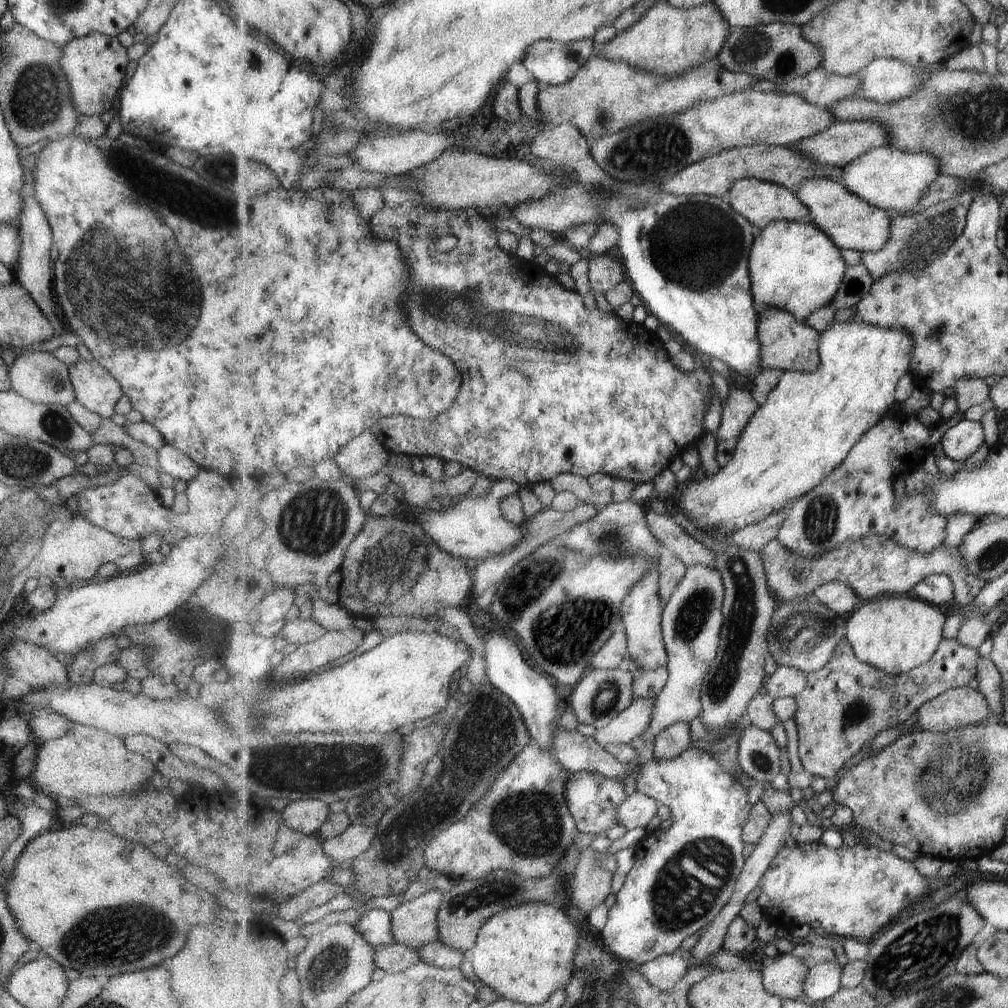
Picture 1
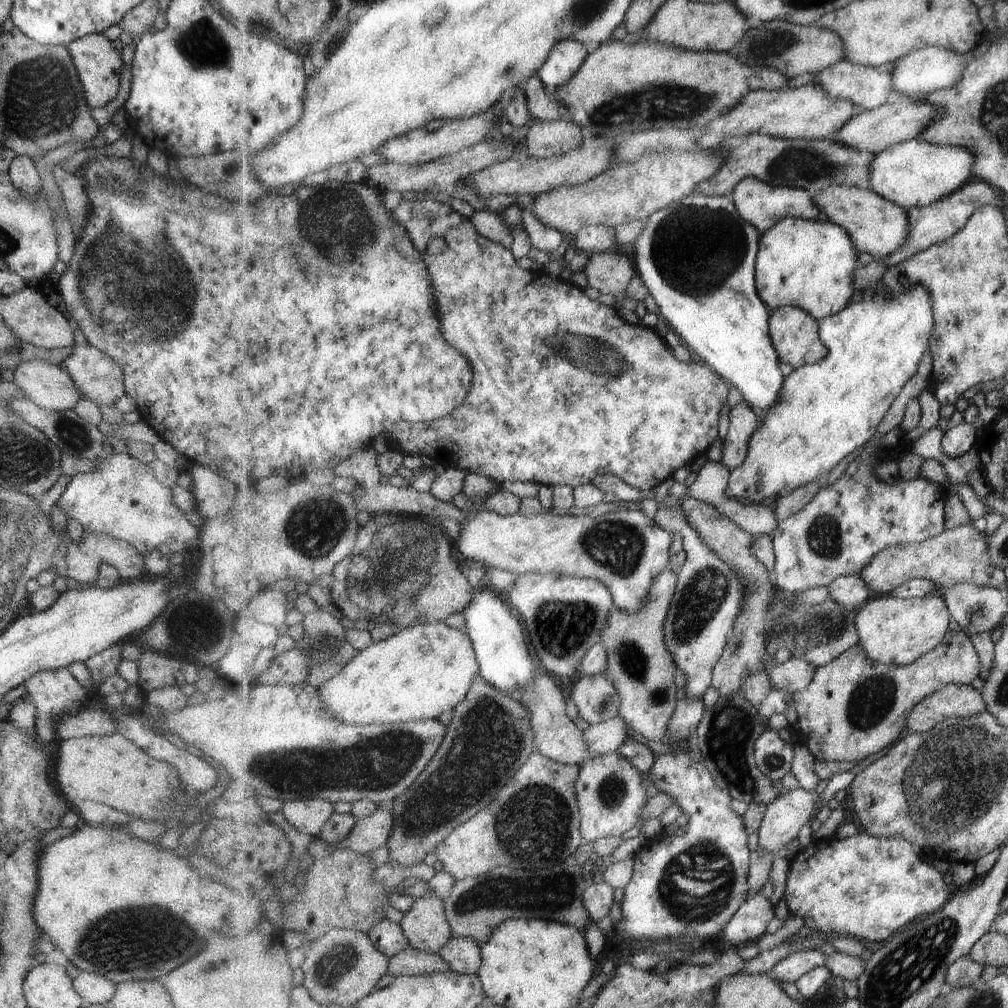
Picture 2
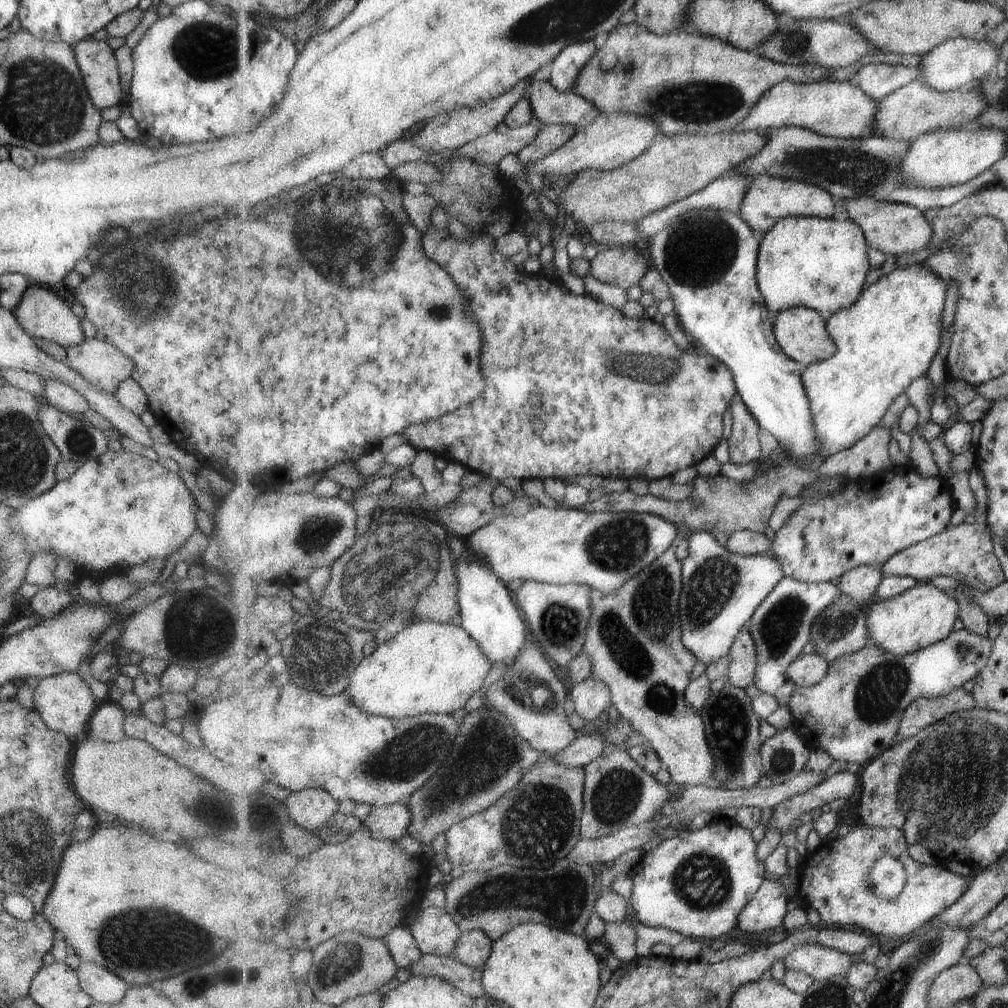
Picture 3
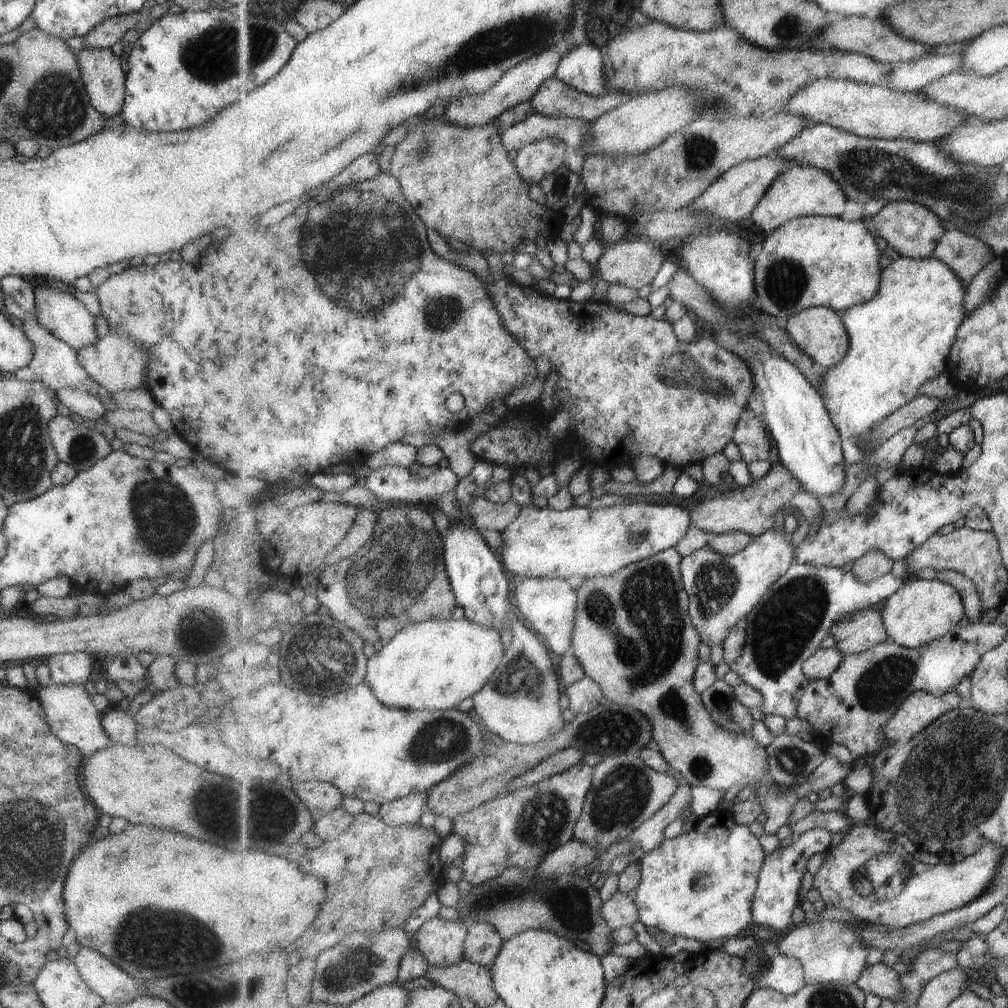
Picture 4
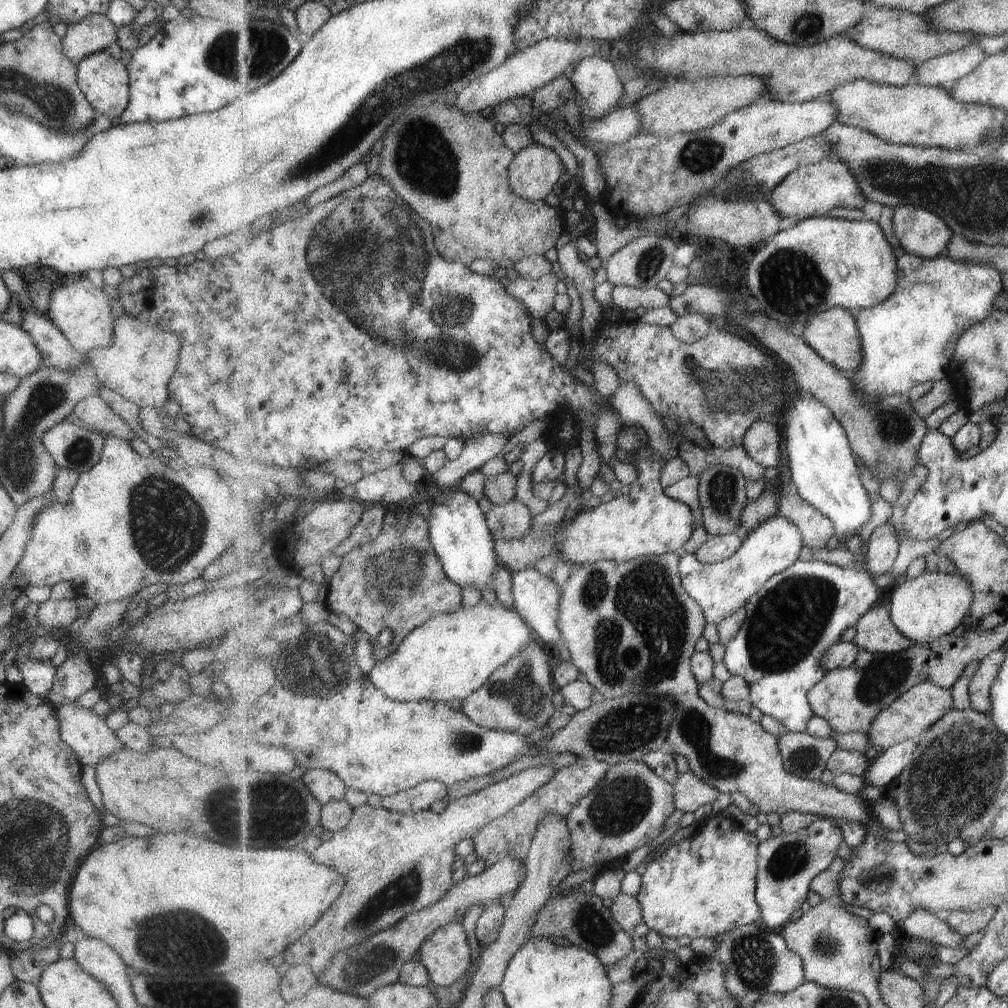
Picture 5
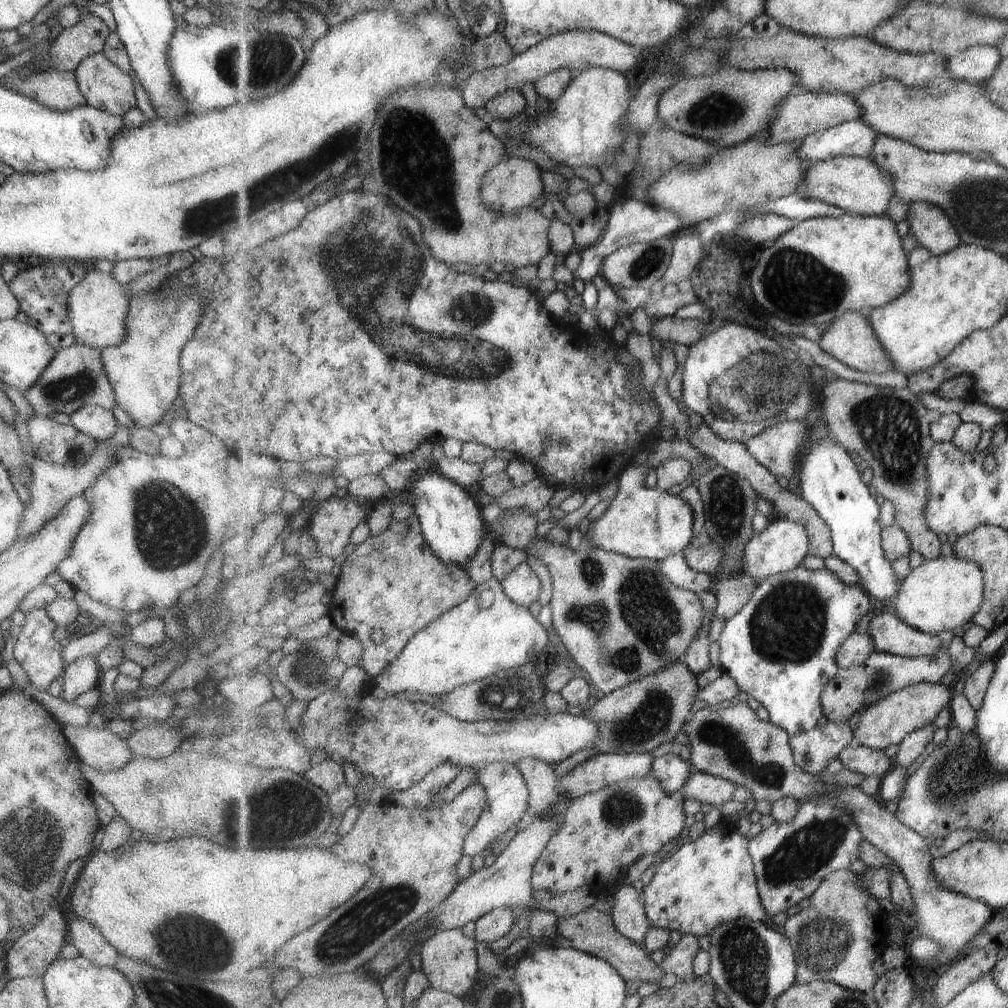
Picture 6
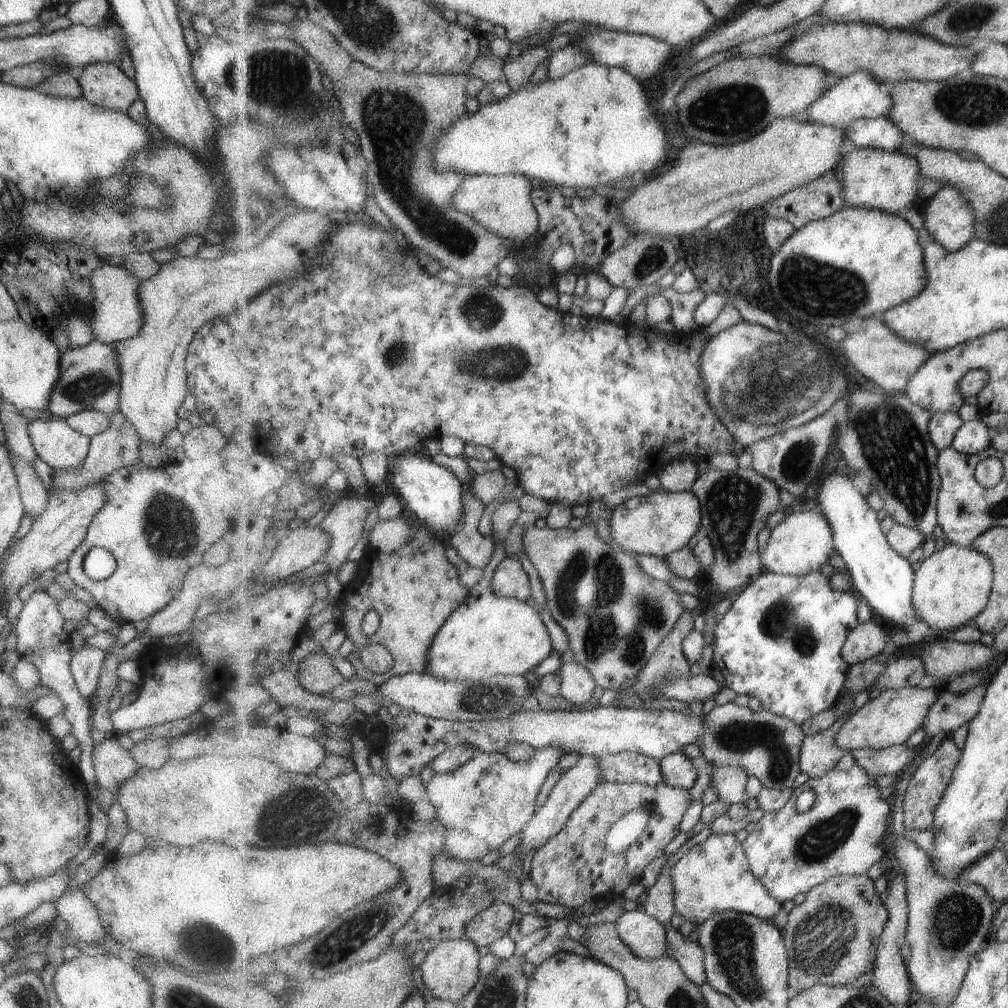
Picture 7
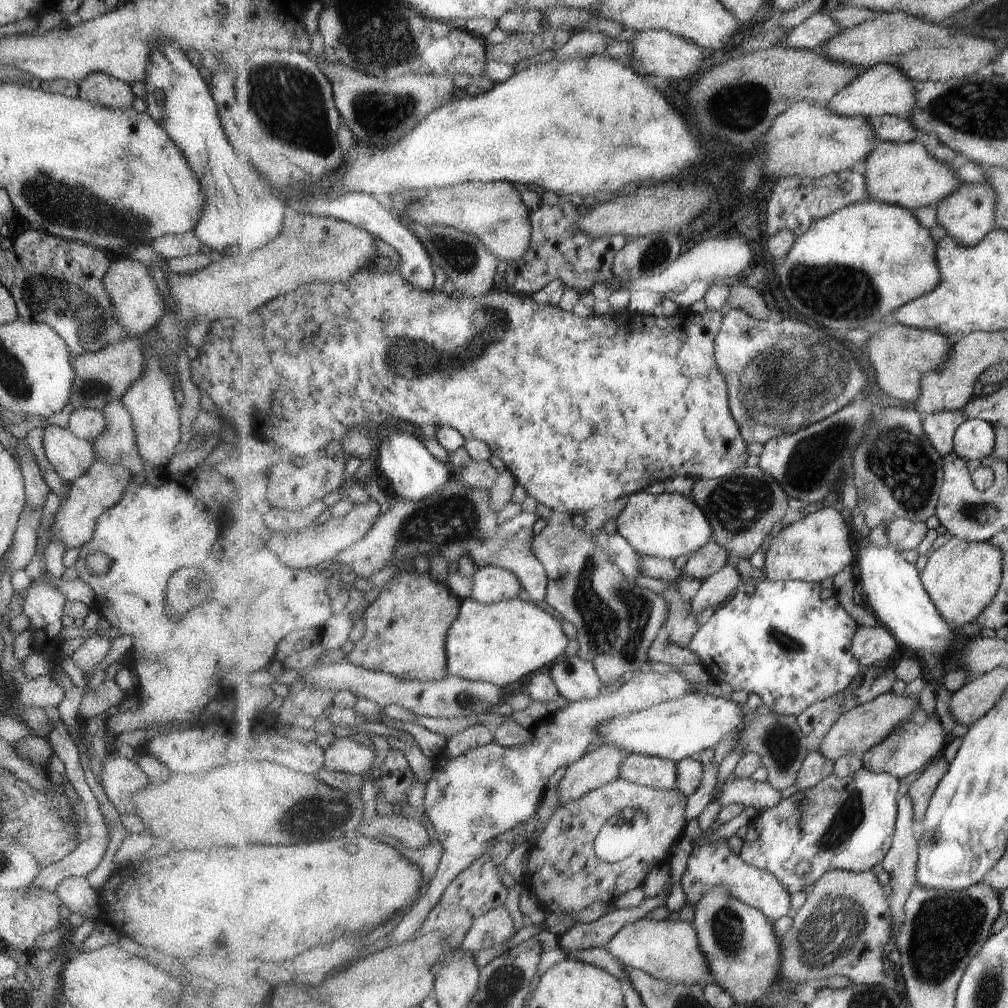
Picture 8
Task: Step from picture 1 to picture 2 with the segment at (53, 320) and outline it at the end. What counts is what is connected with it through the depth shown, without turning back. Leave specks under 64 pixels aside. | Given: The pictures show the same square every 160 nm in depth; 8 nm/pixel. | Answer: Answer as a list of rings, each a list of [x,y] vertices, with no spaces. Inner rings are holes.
[[[17,155],[10,161],[6,171],[11,184],[26,199],[33,197],[40,190],[39,175],[34,163],[25,155]]]

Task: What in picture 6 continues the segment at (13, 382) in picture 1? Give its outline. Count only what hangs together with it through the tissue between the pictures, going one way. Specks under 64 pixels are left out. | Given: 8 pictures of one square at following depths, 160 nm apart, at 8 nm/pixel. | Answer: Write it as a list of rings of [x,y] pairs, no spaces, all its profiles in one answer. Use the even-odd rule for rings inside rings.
[[[85,404],[69,415],[69,424],[94,440],[107,440],[117,430],[112,411],[95,404]]]

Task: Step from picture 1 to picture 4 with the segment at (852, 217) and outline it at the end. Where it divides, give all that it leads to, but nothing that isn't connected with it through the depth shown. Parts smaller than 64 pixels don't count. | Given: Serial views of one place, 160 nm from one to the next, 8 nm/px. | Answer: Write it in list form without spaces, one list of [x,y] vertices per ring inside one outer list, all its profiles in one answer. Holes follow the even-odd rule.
[[[893,201],[872,217],[873,234],[878,234],[901,257],[924,259],[933,257],[937,245],[946,233],[943,220],[932,209],[913,201]]]

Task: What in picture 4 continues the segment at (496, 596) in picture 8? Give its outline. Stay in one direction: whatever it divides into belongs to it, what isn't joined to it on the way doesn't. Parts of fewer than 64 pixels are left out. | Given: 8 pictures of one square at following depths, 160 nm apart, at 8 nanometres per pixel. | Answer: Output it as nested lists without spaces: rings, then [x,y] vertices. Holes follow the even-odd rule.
[[[525,577],[516,583],[514,598],[523,620],[539,634],[552,654],[563,656],[571,650],[578,609],[576,582],[568,579]]]

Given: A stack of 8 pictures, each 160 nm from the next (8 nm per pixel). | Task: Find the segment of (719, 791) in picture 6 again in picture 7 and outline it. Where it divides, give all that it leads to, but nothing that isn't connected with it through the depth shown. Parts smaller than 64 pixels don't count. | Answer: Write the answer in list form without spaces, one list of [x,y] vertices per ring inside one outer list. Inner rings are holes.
[[[725,766],[714,769],[712,774],[711,788],[717,792],[720,802],[727,805],[746,802],[745,788],[749,782],[749,774],[743,768],[737,766]]]

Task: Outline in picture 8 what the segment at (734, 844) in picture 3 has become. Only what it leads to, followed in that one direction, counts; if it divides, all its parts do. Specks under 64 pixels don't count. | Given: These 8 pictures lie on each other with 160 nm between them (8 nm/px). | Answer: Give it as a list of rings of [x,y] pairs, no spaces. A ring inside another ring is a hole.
[[[725,840],[694,847],[682,876],[682,890],[686,896],[686,903],[692,908],[699,904],[701,896],[709,894],[711,888],[717,886],[723,886],[733,898],[759,910],[772,923],[787,917],[791,910],[791,894],[781,884],[781,880],[773,872],[747,864],[743,857],[729,848]]]

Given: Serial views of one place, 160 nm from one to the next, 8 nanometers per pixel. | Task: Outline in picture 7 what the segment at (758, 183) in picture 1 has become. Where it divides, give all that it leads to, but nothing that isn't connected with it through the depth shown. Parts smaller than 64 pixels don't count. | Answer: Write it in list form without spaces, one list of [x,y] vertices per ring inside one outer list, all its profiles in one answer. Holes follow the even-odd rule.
[[[850,141],[844,147],[843,160],[837,170],[843,182],[843,198],[848,207],[877,208],[883,213],[902,214],[915,203],[921,184],[921,166],[905,152],[888,152],[877,148],[858,148]]]

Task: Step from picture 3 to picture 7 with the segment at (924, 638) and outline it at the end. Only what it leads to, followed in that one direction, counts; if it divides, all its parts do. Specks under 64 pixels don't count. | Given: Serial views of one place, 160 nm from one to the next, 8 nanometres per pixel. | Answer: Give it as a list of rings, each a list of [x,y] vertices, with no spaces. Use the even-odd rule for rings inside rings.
[[[951,543],[938,547],[915,571],[913,606],[930,629],[953,631],[973,624],[988,608],[994,582],[995,568],[989,556],[975,548]]]

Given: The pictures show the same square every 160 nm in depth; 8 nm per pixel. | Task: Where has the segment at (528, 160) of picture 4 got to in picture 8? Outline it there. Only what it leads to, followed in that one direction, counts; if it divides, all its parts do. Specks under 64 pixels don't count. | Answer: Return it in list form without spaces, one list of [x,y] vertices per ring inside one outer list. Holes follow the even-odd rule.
[[[497,181],[490,183],[467,182],[459,186],[449,186],[449,188],[435,188],[428,190],[427,194],[421,198],[416,198],[408,213],[409,221],[424,225],[449,225],[458,228],[460,231],[471,233],[485,244],[489,252],[498,256],[500,260],[507,263],[523,258],[532,244],[532,218],[529,207],[522,199],[522,194],[507,181]]]

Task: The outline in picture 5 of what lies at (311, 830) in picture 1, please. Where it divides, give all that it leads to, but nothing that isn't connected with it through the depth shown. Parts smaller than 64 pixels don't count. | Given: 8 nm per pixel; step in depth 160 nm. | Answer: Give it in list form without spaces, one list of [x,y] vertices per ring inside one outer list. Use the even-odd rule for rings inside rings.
[[[327,769],[304,771],[301,779],[316,796],[322,808],[331,801],[343,801],[347,794],[345,781],[337,773]]]

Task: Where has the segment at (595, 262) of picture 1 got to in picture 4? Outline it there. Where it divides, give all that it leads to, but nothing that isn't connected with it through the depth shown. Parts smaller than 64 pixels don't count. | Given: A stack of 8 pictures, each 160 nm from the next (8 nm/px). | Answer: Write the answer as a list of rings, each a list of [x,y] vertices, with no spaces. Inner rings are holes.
[[[621,239],[610,247],[605,247],[603,256],[598,260],[596,274],[610,285],[620,284],[629,289],[641,290],[645,286],[652,286],[666,260],[667,257],[659,250],[659,243],[651,240]]]

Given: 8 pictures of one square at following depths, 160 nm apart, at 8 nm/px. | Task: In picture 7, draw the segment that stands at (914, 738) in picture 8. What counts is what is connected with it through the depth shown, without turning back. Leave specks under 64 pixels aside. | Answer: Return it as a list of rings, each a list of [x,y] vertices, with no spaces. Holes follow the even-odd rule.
[[[906,744],[893,746],[883,750],[859,749],[853,750],[853,758],[869,775],[899,776],[907,764],[917,758],[919,748],[908,747]]]

